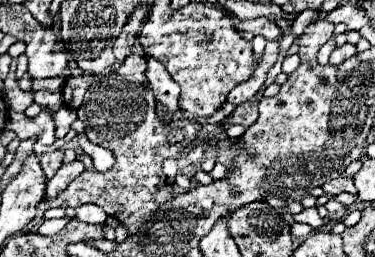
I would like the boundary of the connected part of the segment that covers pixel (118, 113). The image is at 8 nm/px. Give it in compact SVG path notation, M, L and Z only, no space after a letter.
M129 55L115 73L111 75L105 73L89 85L85 93L85 101L77 111L77 117L85 123L85 135L91 143L113 151L115 165L105 173L83 171L65 189L65 193L61 193L61 197L41 201L37 205L41 213L54 207L67 209L67 207L79 207L83 203L95 203L103 207L107 215L119 219L119 223L125 225L127 233L131 235L137 233L137 229L147 221L151 213L155 213L159 205L163 205L173 197L171 185L163 175L163 161L167 157L173 159L181 157L187 145L197 140L201 123L181 119L179 127L185 127L187 139L183 143L169 145L165 141L165 131L169 131L169 125L157 117L155 111L157 103L153 91L149 89L145 69L147 65L143 55Z

